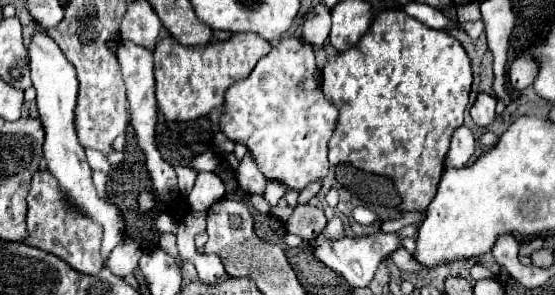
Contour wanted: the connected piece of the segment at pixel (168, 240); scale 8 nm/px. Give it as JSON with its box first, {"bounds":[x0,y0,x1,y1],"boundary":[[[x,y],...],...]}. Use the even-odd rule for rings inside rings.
{"bounds":[159,232,184,268],"boundary":[[[163,232],[163,234],[159,236],[159,246],[161,246],[165,252],[171,252],[171,256],[175,258],[175,262],[177,262],[177,265],[181,268],[184,261],[179,256],[177,246],[175,246],[175,234],[173,234],[173,232]]]}

